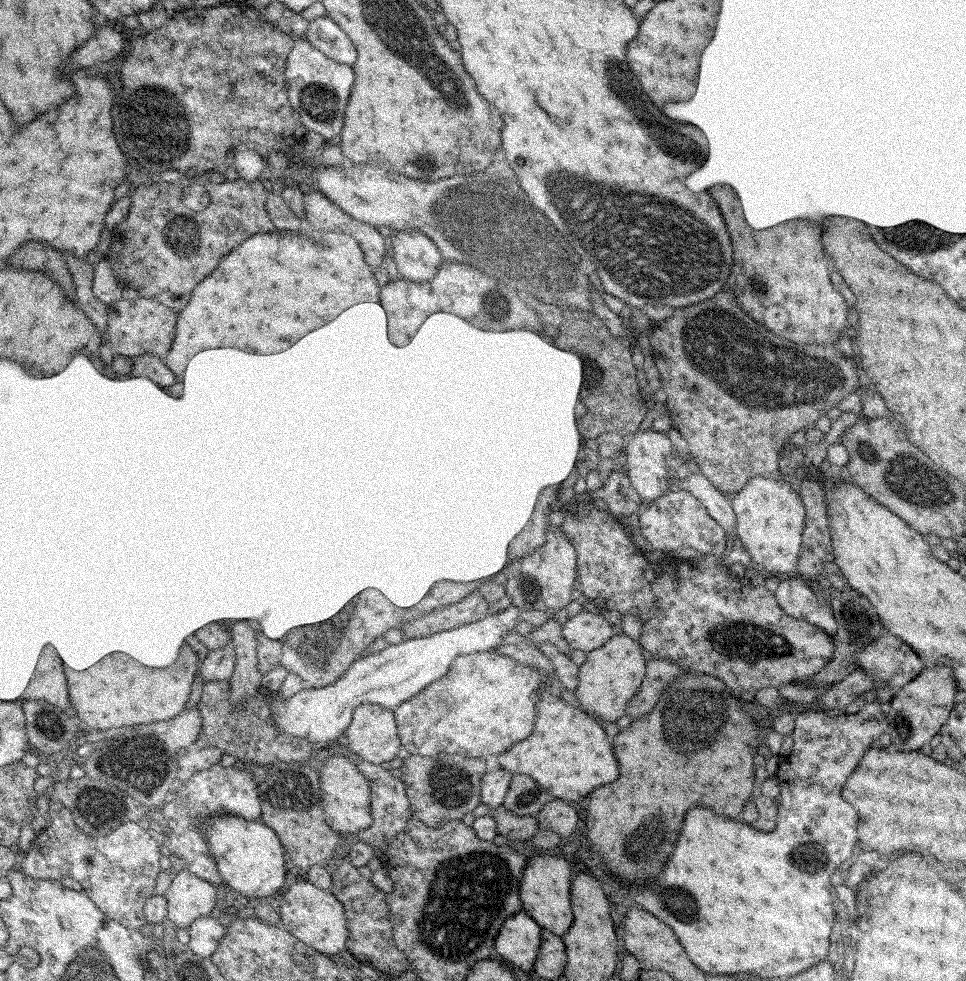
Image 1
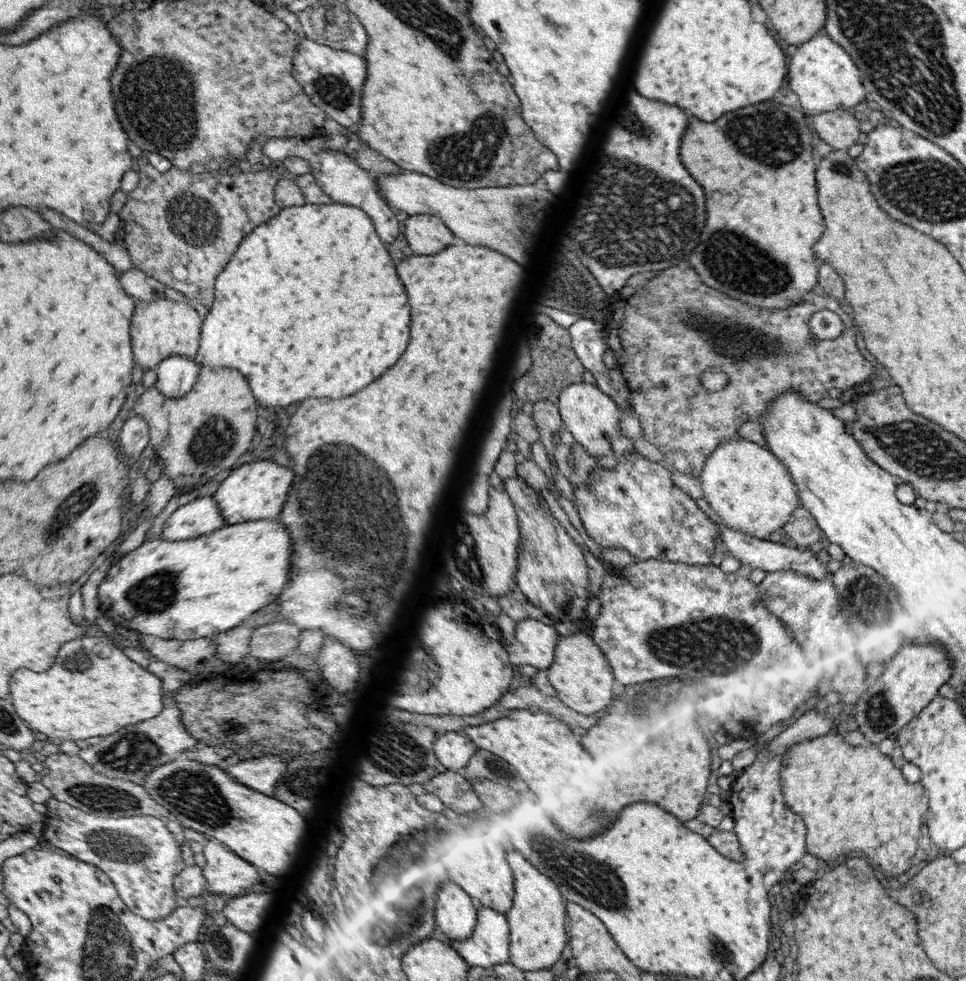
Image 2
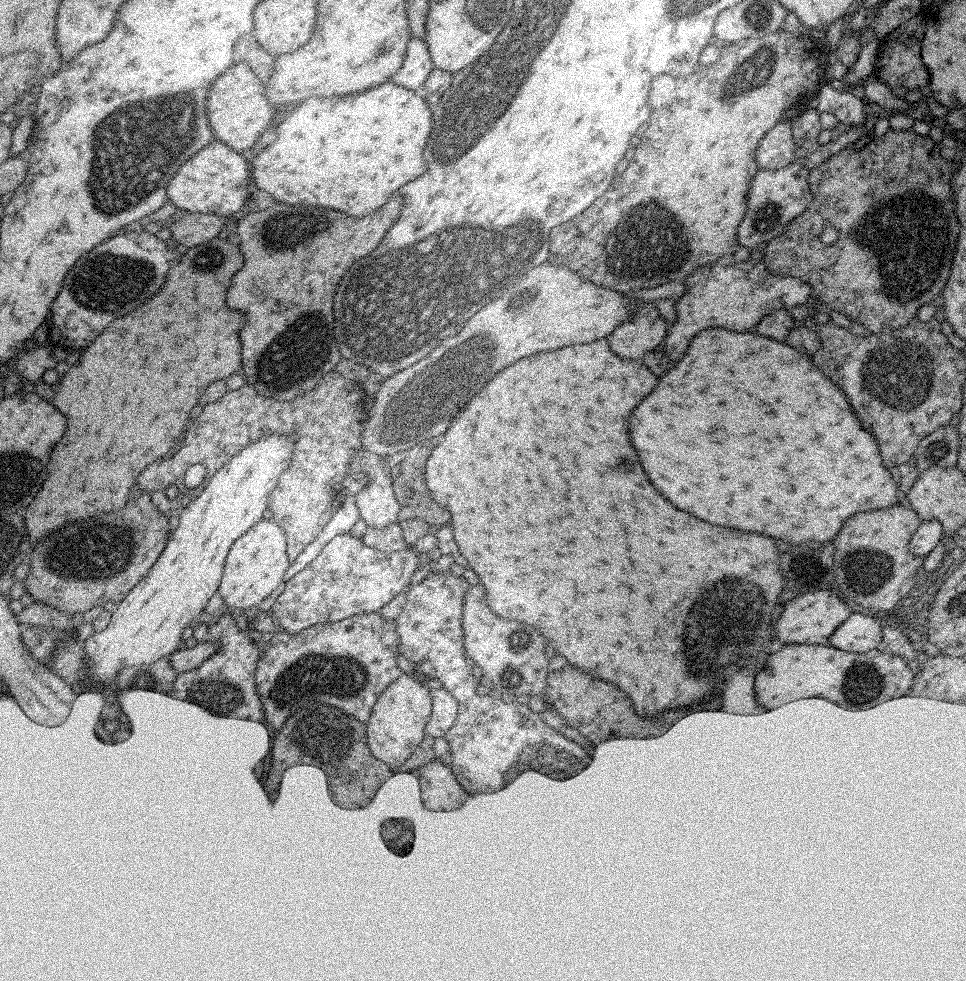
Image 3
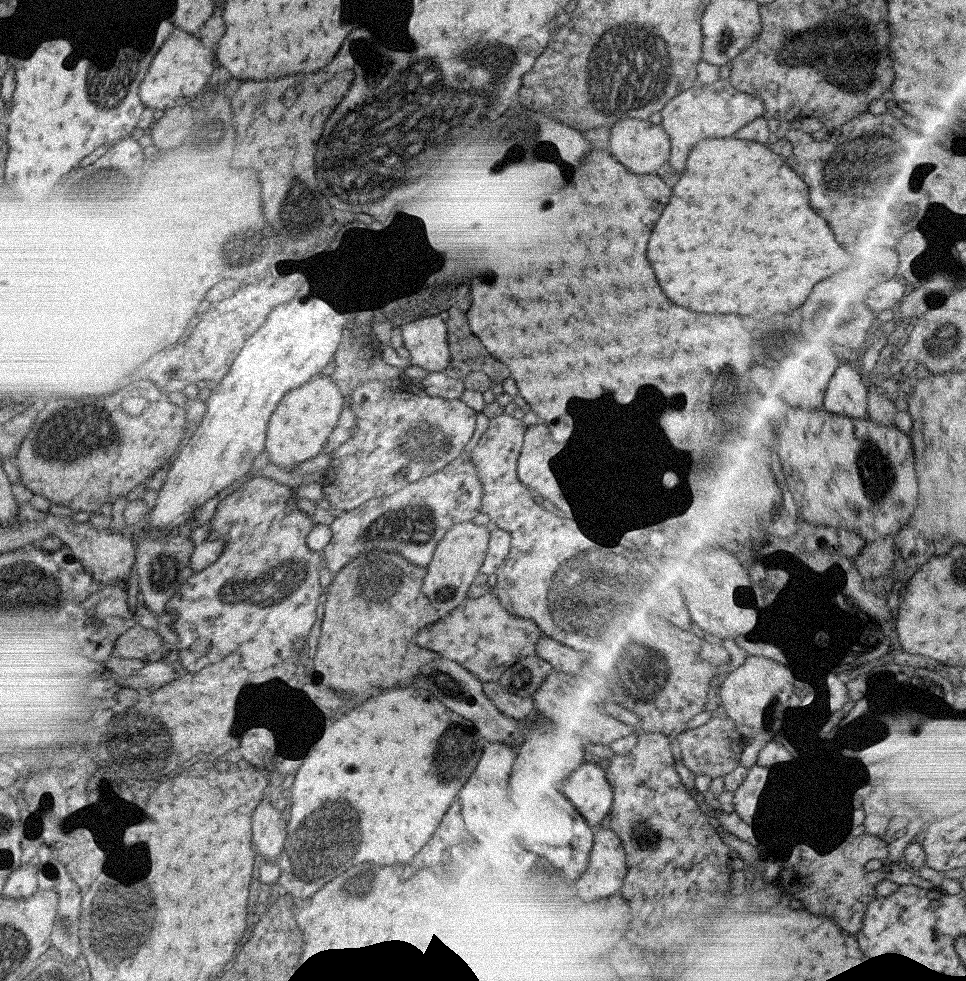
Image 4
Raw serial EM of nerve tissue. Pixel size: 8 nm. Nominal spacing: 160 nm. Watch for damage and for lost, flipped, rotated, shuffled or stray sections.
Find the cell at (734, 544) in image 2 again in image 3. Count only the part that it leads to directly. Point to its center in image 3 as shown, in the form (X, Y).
(184, 660)

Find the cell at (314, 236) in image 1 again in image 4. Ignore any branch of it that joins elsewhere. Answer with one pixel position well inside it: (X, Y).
(738, 241)

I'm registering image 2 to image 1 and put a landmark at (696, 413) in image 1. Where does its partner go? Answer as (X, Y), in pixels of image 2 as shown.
(646, 384)

